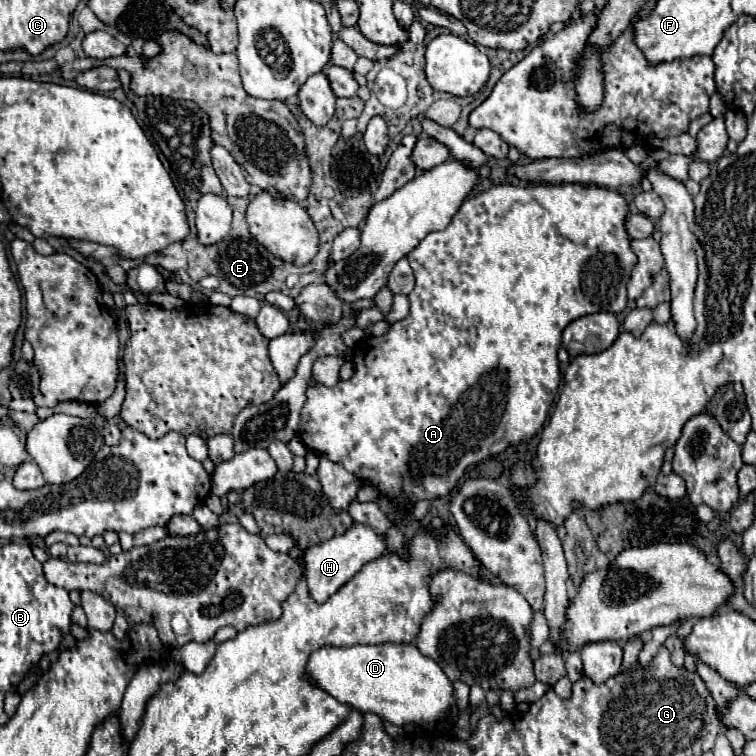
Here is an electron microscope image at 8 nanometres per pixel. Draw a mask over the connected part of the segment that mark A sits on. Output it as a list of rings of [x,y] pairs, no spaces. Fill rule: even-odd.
[[[506,183],[494,185],[488,191],[468,197],[446,229],[428,233],[418,243],[418,247],[412,249],[412,255],[408,255],[408,261],[416,275],[416,287],[408,295],[410,315],[402,321],[396,321],[386,335],[366,337],[354,347],[354,375],[350,379],[340,381],[334,387],[308,387],[308,399],[302,409],[298,431],[304,445],[316,453],[326,453],[332,461],[342,463],[350,473],[370,481],[372,485],[378,485],[382,493],[388,493],[388,497],[400,497],[404,493],[414,503],[420,499],[436,499],[448,495],[464,475],[468,465],[482,463],[490,455],[504,451],[508,445],[530,439],[544,425],[558,393],[560,367],[556,351],[562,343],[564,327],[582,315],[598,311],[620,313],[626,307],[626,283],[630,279],[632,267],[636,265],[636,255],[630,249],[630,235],[624,227],[628,213],[628,203],[618,191],[604,187],[586,187],[580,183],[536,187],[516,187]]]

